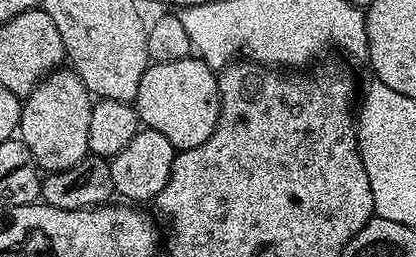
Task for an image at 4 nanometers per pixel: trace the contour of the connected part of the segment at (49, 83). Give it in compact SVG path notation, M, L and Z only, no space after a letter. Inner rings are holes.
M58 68L42 78L21 103L19 141L31 152L42 171L66 170L89 154L87 131L91 129L94 99L72 68Z

